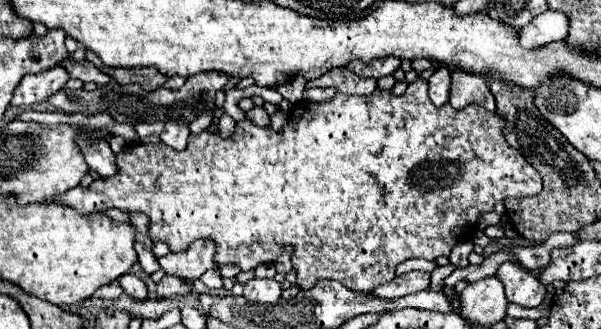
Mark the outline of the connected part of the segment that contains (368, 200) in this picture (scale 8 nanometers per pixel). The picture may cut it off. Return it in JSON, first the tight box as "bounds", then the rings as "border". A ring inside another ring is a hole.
{"bounds":[50,78,542,292],"border":[[[418,78],[408,84],[406,92],[402,96],[392,94],[390,90],[374,90],[370,96],[348,96],[348,94],[336,94],[332,100],[326,102],[298,102],[294,104],[288,122],[284,126],[284,132],[278,134],[272,128],[258,128],[250,120],[242,120],[236,124],[236,130],[232,136],[222,138],[220,132],[210,132],[208,128],[188,138],[186,150],[178,152],[170,146],[158,144],[142,144],[132,142],[126,144],[122,152],[116,154],[116,168],[118,172],[110,178],[98,178],[88,188],[76,186],[62,196],[52,196],[50,202],[70,206],[80,214],[94,214],[94,212],[106,212],[108,208],[118,208],[124,212],[142,212],[150,218],[148,222],[148,234],[152,242],[164,242],[168,244],[170,252],[182,252],[186,250],[194,240],[212,240],[216,244],[214,262],[216,266],[224,264],[238,264],[242,270],[254,270],[258,264],[270,264],[274,262],[280,252],[282,244],[294,246],[292,264],[298,274],[296,284],[302,290],[312,288],[318,280],[336,280],[344,284],[346,288],[354,292],[372,292],[374,288],[390,282],[394,278],[396,266],[408,258],[424,258],[424,260],[436,260],[438,256],[448,256],[450,250],[456,246],[456,242],[472,232],[478,224],[478,218],[484,212],[492,212],[496,202],[502,202],[506,198],[524,198],[524,196],[536,196],[542,190],[540,174],[526,162],[526,158],[506,144],[502,134],[504,120],[498,114],[488,112],[482,106],[468,106],[464,110],[454,110],[450,104],[444,104],[442,108],[436,108],[432,100],[428,98],[428,84],[424,78]]]}

